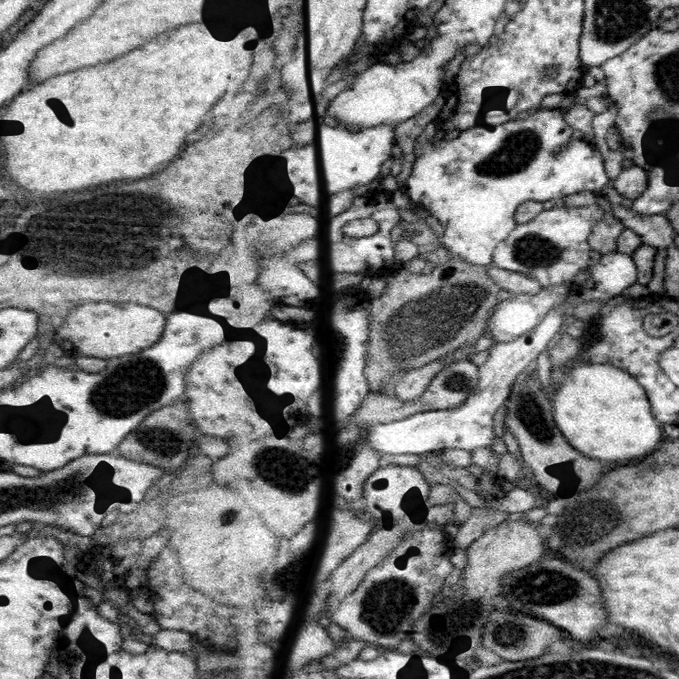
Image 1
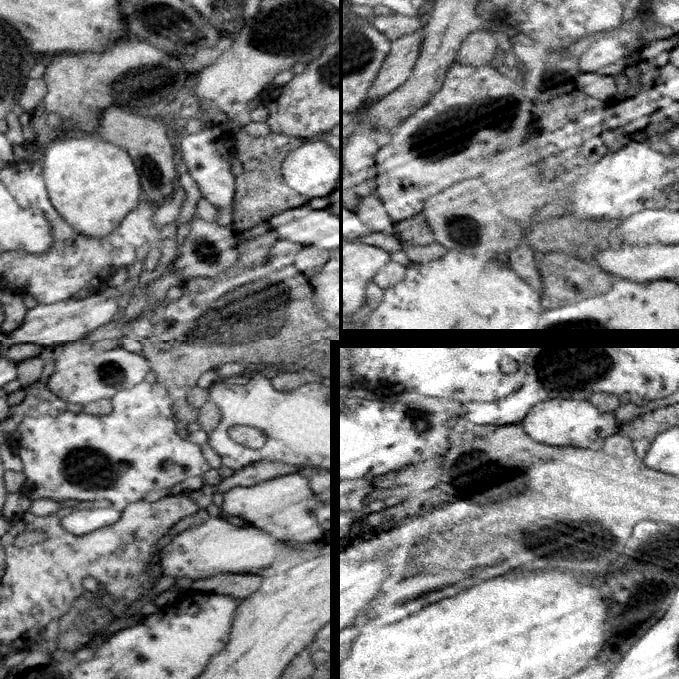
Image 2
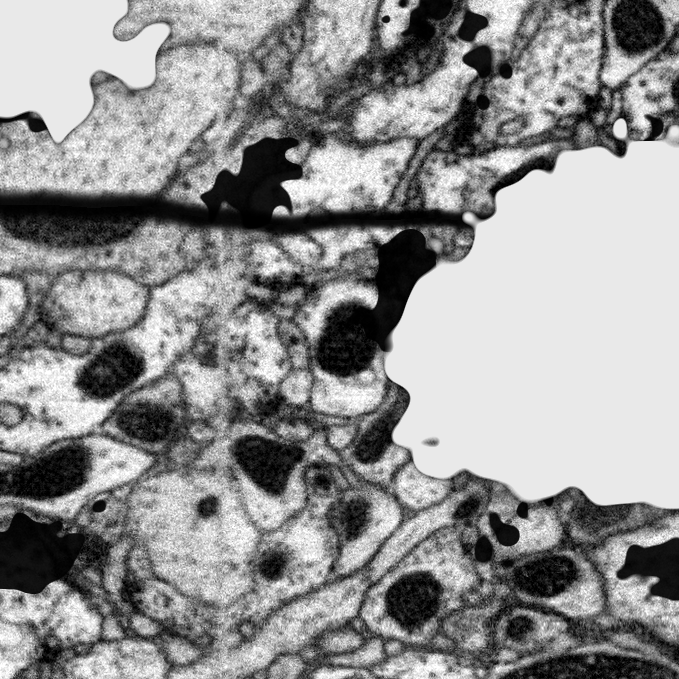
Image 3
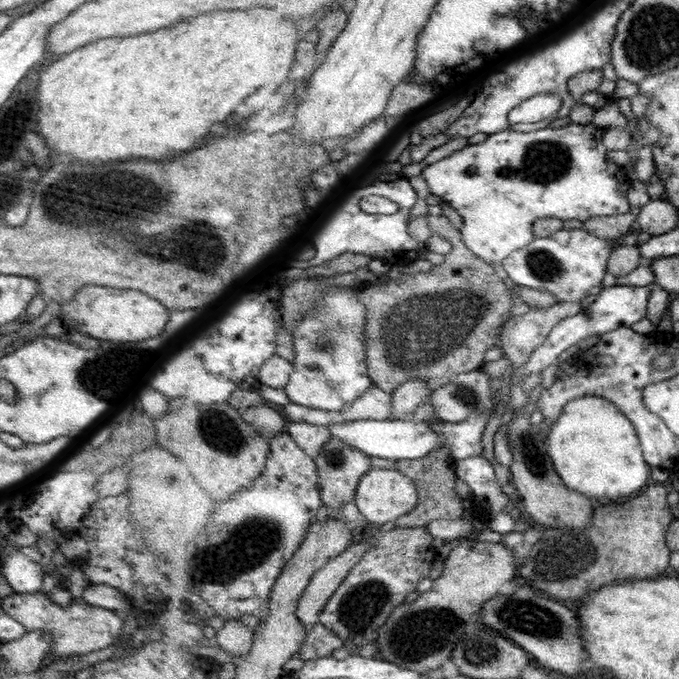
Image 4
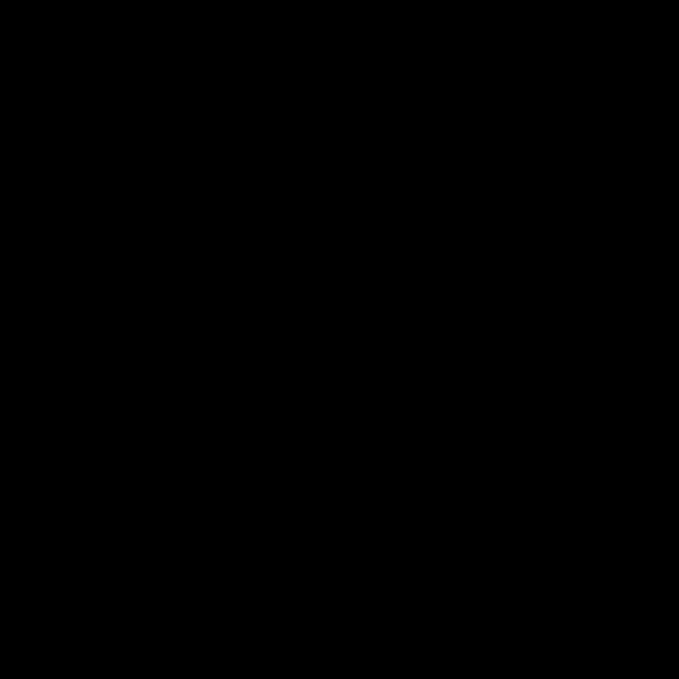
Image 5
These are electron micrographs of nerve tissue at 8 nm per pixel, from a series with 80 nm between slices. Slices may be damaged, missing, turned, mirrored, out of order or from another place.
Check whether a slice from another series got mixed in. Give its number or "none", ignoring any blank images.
none

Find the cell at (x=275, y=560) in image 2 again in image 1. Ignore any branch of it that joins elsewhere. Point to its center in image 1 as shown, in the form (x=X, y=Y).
(x=389, y=94)

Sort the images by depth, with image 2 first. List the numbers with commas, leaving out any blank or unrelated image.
2, 4, 1, 3

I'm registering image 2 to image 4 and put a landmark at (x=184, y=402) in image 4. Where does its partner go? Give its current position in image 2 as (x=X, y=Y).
(x=487, y=261)

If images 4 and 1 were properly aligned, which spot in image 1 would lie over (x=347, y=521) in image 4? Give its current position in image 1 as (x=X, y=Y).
(x=354, y=524)

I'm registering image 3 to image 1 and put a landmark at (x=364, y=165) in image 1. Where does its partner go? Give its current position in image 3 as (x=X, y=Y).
(x=379, y=188)

